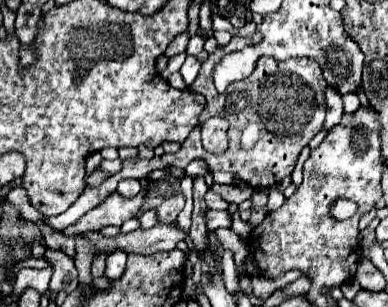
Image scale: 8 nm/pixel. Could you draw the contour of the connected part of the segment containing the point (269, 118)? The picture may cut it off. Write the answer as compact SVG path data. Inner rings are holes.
M220 48L208 56L208 60L202 64L198 78L194 84L188 86L188 90L198 92L206 98L206 108L200 114L200 124L208 120L210 116L222 116L230 122L228 128L228 138L230 146L224 154L210 154L204 150L200 142L200 124L190 132L190 136L182 142L180 150L174 154L164 154L164 156L154 156L150 160L144 158L126 158L122 160L122 170L106 180L102 180L98 186L86 186L82 196L62 214L54 218L46 218L56 230L64 230L66 226L74 224L82 214L88 210L96 208L100 202L104 202L112 192L116 191L118 182L124 178L146 178L148 172L164 166L176 166L184 170L188 162L194 158L206 160L208 168L212 172L222 170L222 172L232 172L240 180L244 180L252 188L268 188L274 182L284 180L290 176L290 172L296 166L298 154L302 148L322 130L324 126L324 116L326 116L326 102L324 102L324 90L326 90L326 80L322 76L322 70L318 62L312 58L290 58L284 62L278 62L268 56L260 56L256 62L254 72L240 80L232 82L224 94L218 94L214 88L214 68L220 64ZM262 170L268 170L268 180L262 174Z

